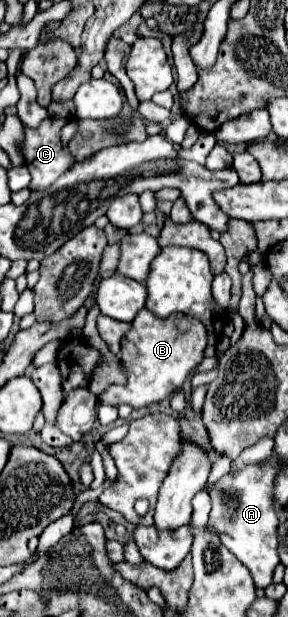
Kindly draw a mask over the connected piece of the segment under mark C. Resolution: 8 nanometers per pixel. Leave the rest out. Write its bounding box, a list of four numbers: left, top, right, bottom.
[18,118,78,190]

